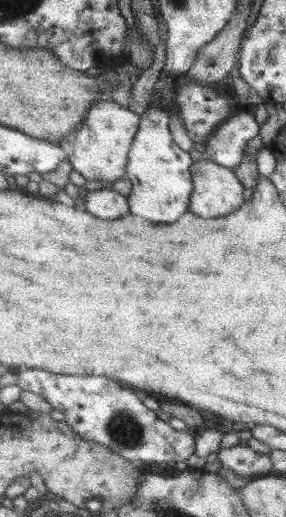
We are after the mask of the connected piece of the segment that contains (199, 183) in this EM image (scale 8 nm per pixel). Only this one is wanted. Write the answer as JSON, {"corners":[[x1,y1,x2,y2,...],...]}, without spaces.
{"corners":[[206,156,204,160,198,160,193,167,195,191,192,195,192,211,206,219,210,217,222,217,238,211,246,203,246,186,238,178,237,172,220,162,216,162]]}

